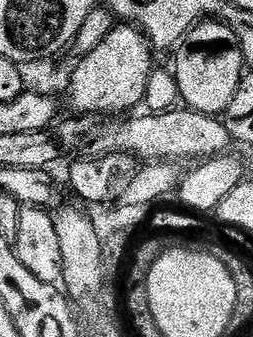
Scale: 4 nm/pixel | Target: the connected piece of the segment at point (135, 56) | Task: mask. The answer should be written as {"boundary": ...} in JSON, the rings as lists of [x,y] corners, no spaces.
{"boundary":[[[117,23],[114,24],[112,31],[109,32],[107,37],[103,39],[101,43],[97,47],[95,47],[95,51],[91,51],[90,53],[84,54],[80,58],[81,62],[78,63],[77,66],[73,69],[73,78],[70,79],[69,83],[67,81],[67,89],[69,85],[69,105],[73,108],[72,112],[77,115],[102,115],[101,113],[125,113],[128,114],[130,111],[128,109],[133,109],[137,104],[144,102],[146,100],[148,91],[149,91],[149,79],[153,76],[155,72],[155,66],[153,66],[153,56],[155,56],[155,50],[152,45],[149,44],[148,37],[145,36],[144,33],[141,32],[140,29],[135,25],[130,25],[128,23]]]}

